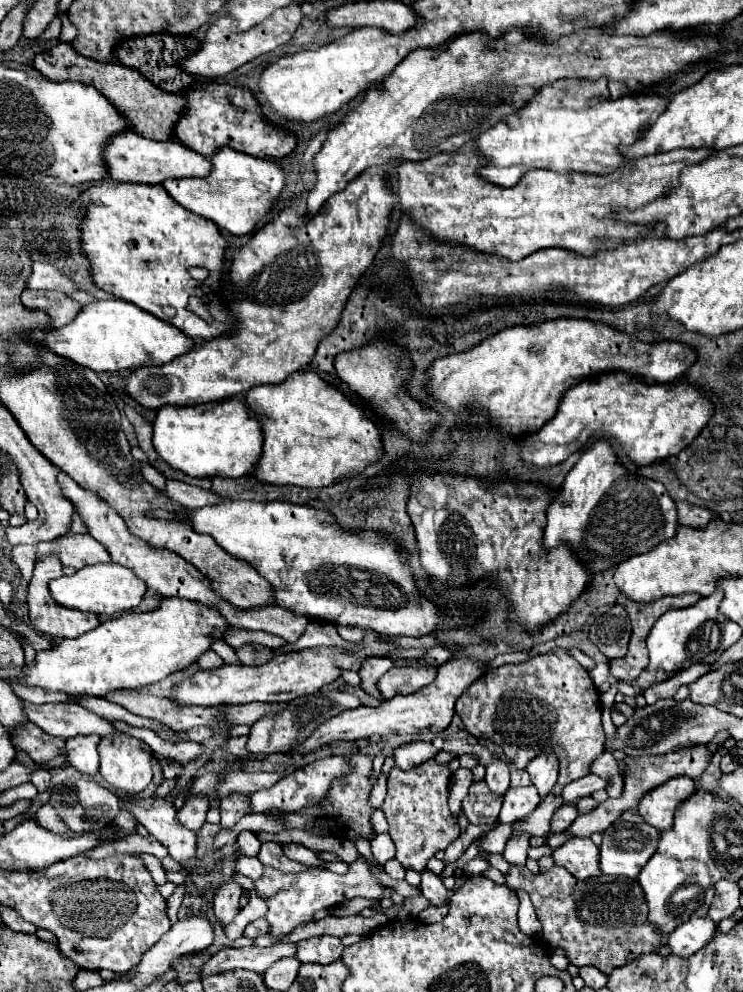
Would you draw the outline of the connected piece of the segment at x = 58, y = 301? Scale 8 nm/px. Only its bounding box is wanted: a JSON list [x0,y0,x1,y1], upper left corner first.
[21,289,81,327]

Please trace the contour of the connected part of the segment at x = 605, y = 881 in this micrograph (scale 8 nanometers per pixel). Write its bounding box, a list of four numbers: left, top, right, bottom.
[505,865,661,975]

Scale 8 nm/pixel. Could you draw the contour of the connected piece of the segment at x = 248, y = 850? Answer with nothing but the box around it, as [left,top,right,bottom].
[237,831,261,855]

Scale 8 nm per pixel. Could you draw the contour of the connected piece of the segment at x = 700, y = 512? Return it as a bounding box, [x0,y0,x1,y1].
[677,501,715,529]

